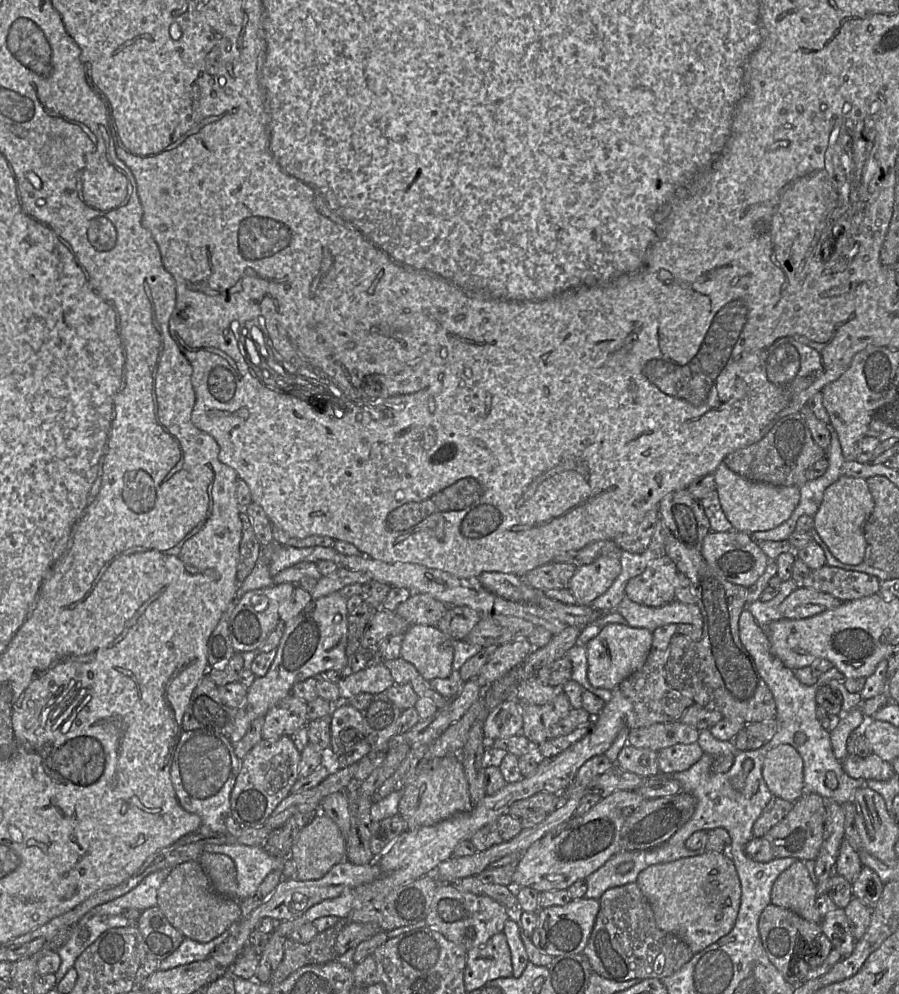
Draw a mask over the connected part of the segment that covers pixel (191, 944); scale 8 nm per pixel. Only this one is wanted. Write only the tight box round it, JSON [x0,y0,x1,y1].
[158,928,231,971]

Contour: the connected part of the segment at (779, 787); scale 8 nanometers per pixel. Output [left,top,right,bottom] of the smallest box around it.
[762,744,803,804]

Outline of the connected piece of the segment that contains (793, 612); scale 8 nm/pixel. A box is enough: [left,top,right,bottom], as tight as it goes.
[779,587,843,619]

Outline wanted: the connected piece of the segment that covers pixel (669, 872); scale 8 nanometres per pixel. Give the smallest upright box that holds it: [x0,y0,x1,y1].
[636,852,741,954]

